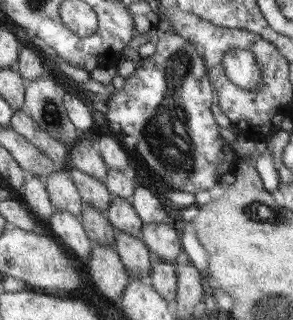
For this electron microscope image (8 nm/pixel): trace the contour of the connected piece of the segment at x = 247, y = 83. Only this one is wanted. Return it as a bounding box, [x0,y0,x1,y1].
[223,48,261,91]

